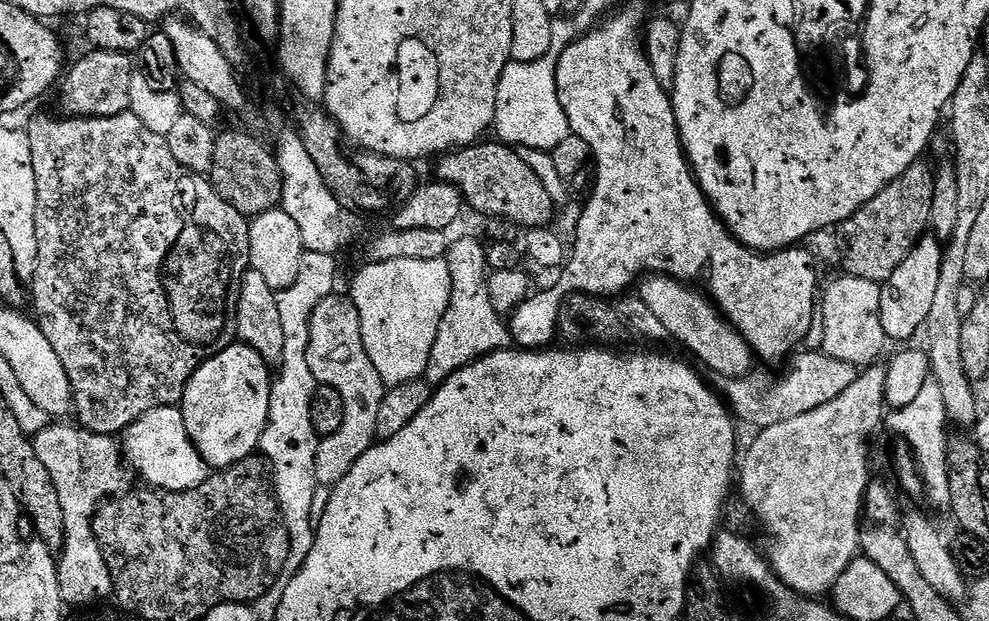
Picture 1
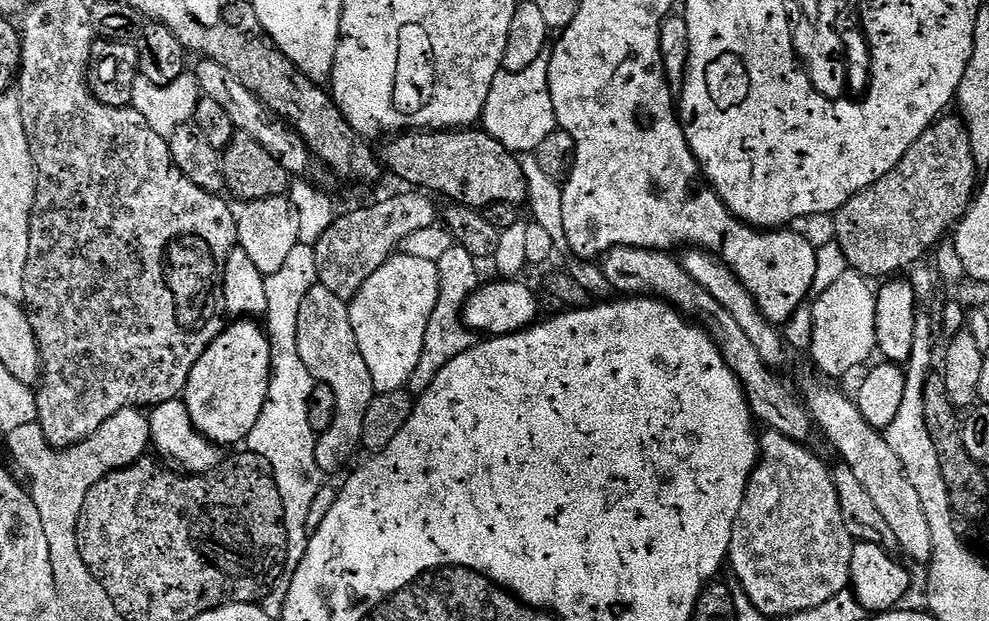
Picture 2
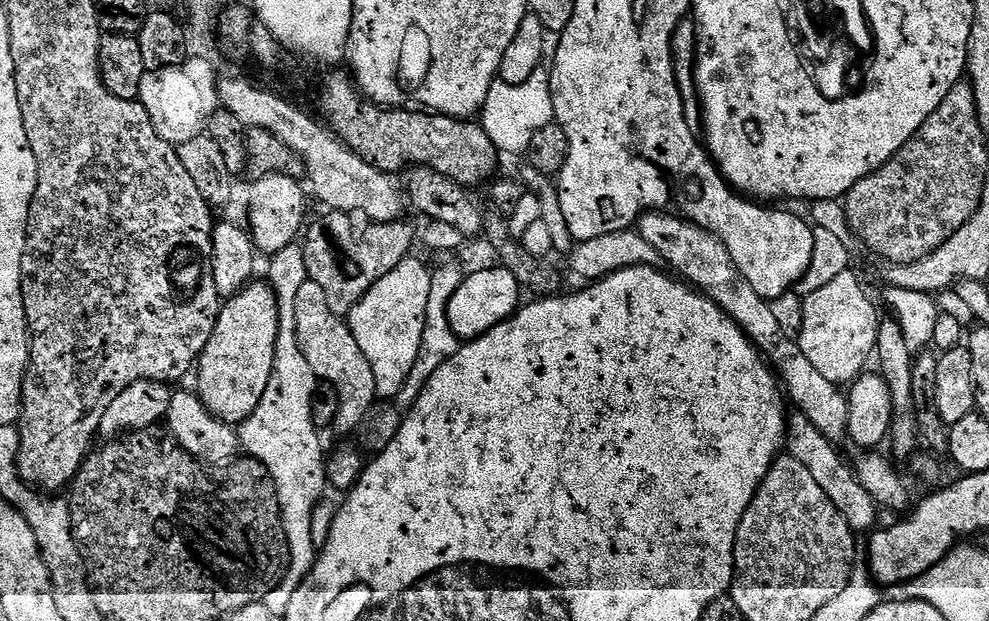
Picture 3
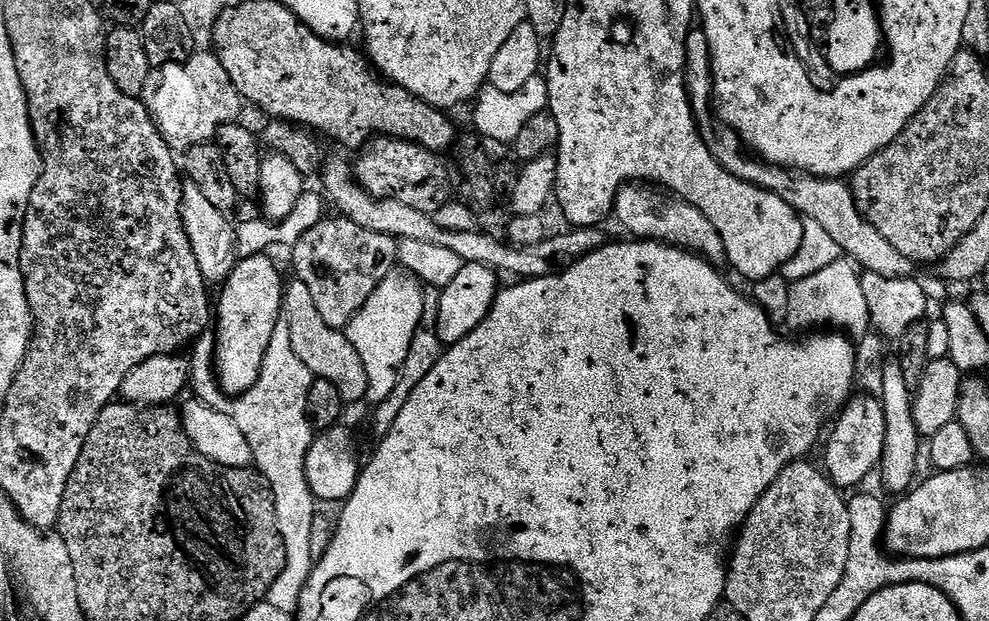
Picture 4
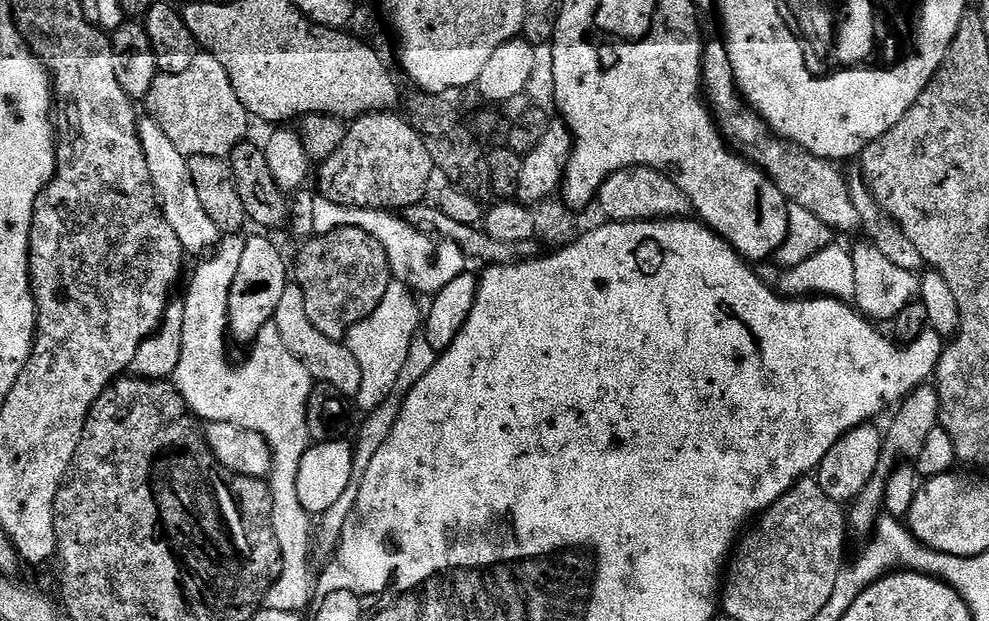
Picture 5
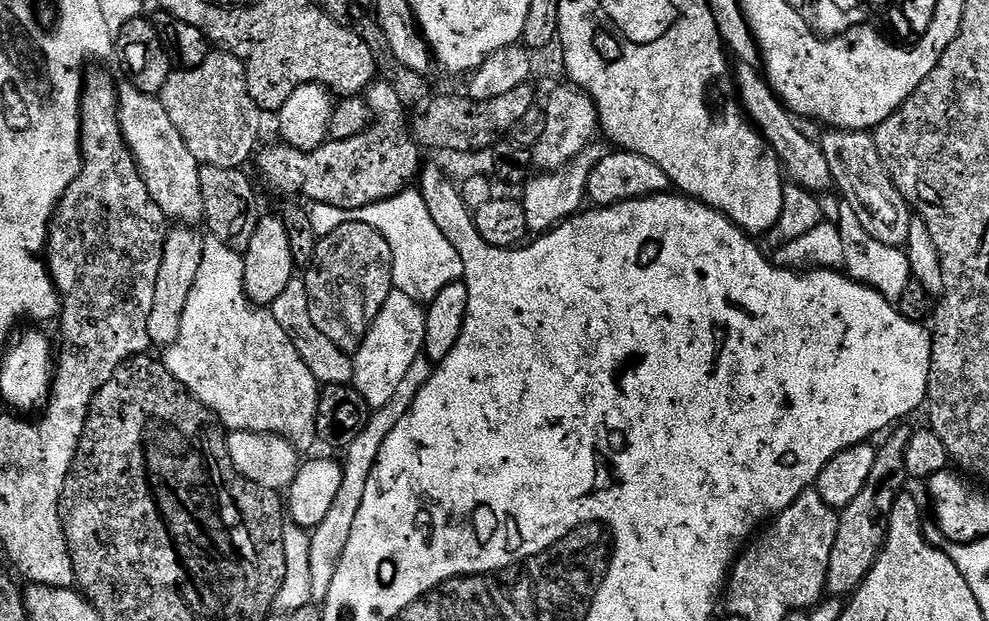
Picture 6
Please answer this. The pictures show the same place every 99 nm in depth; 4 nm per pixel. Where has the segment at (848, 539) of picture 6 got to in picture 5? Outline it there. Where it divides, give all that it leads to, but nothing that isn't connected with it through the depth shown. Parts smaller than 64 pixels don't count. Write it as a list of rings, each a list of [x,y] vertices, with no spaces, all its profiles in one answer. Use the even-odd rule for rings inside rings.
[[[928,382],[921,384],[909,396],[900,401],[895,412],[896,417],[893,418],[892,425],[889,426],[888,430],[886,428],[883,433],[883,444],[877,469],[874,470],[873,476],[866,482],[865,488],[858,493],[855,500],[851,501],[850,507],[847,509],[846,528],[851,535],[852,532],[856,536],[862,535],[863,532],[864,535],[871,533],[876,526],[876,520],[884,512],[884,495],[890,474],[901,462],[920,456],[922,442],[926,442],[930,430],[938,427],[940,423],[940,399],[935,387]]]

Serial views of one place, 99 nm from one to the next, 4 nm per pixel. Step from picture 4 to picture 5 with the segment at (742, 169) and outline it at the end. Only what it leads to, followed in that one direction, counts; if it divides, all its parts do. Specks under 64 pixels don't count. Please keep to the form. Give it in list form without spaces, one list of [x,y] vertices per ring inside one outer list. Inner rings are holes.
[[[720,39],[710,40],[705,43],[703,54],[703,74],[701,76],[702,88],[710,105],[713,119],[717,128],[724,135],[725,140],[731,144],[745,159],[751,161],[757,167],[763,169],[768,177],[774,182],[778,190],[782,191],[784,199],[791,204],[803,206],[810,210],[815,217],[820,218],[833,233],[852,232],[861,227],[858,218],[858,210],[854,210],[854,202],[848,193],[848,180],[839,172],[837,165],[831,160],[823,160],[814,154],[810,154],[804,148],[797,146],[786,139],[778,136],[763,119],[749,107],[747,101],[739,93],[736,87],[736,75],[732,63],[729,60],[728,47]]]

